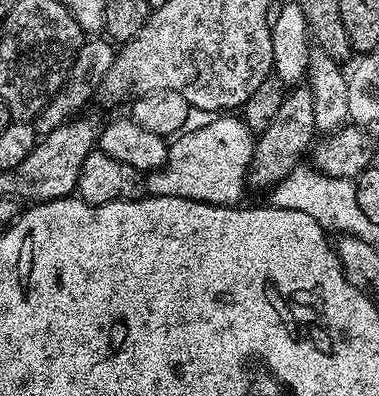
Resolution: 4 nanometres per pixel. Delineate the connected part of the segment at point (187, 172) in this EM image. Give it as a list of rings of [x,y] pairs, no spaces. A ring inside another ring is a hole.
[[[214,116],[213,121],[209,122],[207,127],[200,127],[197,131],[190,133],[181,133],[169,145],[169,157],[166,158],[164,165],[145,177],[146,194],[155,197],[182,197],[212,205],[233,205],[240,202],[237,200],[240,199],[241,192],[247,189],[254,140],[254,134],[250,133],[240,116]]]

